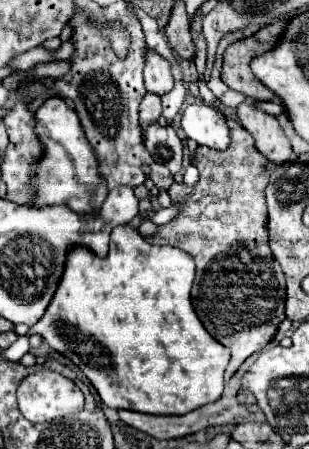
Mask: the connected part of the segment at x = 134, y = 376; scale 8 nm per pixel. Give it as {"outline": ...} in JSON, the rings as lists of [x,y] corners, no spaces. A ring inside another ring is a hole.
{"outline":[[[132,224],[116,226],[116,230],[112,230],[110,250],[104,258],[100,258],[98,254],[92,254],[92,250],[84,250],[84,246],[72,246],[72,250],[68,250],[64,274],[60,278],[60,286],[56,288],[56,294],[52,296],[52,302],[48,304],[48,310],[44,312],[40,322],[36,322],[30,328],[30,334],[42,336],[50,348],[54,348],[56,352],[70,358],[84,372],[84,376],[92,382],[92,386],[98,390],[102,402],[108,408],[116,408],[116,410],[124,408],[124,410],[134,410],[134,412],[144,412],[144,414],[158,414],[158,416],[186,414],[186,412],[192,412],[192,410],[196,410],[208,402],[216,402],[222,396],[224,370],[226,370],[228,360],[230,360],[228,348],[220,346],[220,342],[216,342],[204,330],[202,322],[198,320],[198,316],[192,308],[192,280],[194,280],[194,262],[192,262],[192,256],[188,252],[184,252],[180,248],[172,248],[172,246],[154,246]]]}

